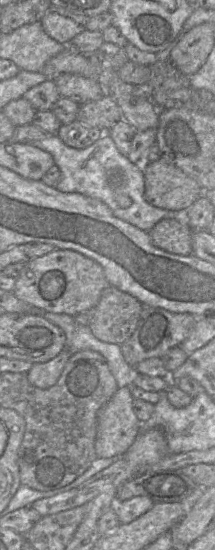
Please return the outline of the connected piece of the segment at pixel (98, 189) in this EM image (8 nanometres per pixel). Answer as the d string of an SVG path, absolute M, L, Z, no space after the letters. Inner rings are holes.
M107 133L83 149L65 145L56 134L48 134L43 139L26 143L48 152L53 157L54 164L60 170L60 179L55 187L57 190L98 199L106 204L116 217L143 231L149 232L162 219L182 215L153 206L146 201L143 164L132 163L126 155L121 154Z

